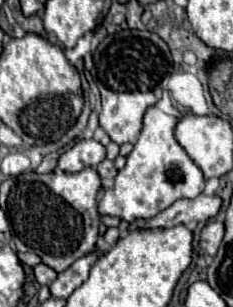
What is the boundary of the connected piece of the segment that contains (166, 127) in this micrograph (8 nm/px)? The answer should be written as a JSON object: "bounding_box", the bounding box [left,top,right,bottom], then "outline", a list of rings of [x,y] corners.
{"bounding_box":[99,105,205,221],"outline":[[[155,105],[147,109],[143,117],[143,131],[135,143],[135,149],[127,155],[125,167],[115,177],[115,187],[103,193],[99,201],[101,215],[113,215],[125,221],[151,219],[159,211],[173,205],[177,199],[193,199],[201,195],[205,177],[193,159],[175,139],[175,125],[179,117],[167,115]]]}

